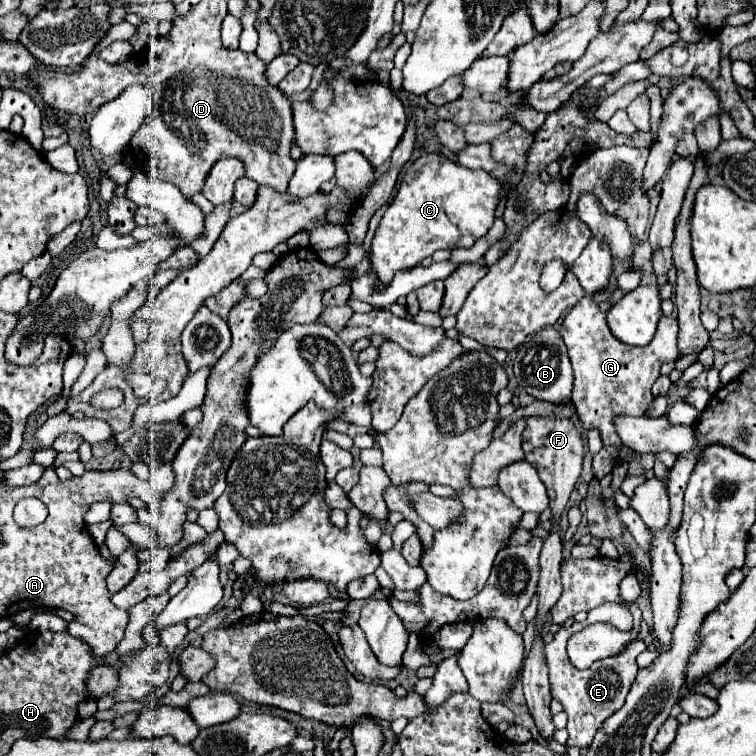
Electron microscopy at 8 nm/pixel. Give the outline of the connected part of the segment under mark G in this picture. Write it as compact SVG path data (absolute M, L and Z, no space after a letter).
M583 297L563 319L561 337L573 365L573 391L571 403L577 407L579 421L585 429L597 427L601 429L603 445L621 447L621 459L639 461L639 453L627 449L617 441L617 433L613 429L615 415L639 415L643 417L645 409L651 405L651 385L659 377L659 369L667 361L675 361L677 357L677 321L673 317L663 317L657 329L657 337L647 347L629 347L613 337L607 327L605 311L591 297Z

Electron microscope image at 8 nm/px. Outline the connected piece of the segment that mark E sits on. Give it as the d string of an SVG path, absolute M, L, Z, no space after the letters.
M605 603L605 605L599 605L597 609L591 609L589 617L583 623L573 623L573 627L569 627L569 629L561 627L555 633L555 639L545 645L549 681L551 681L551 695L553 695L553 699L561 701L563 711L567 713L567 719L569 719L567 721L567 731L569 731L567 745L569 747L589 747L597 729L601 727L601 723L623 707L625 697L627 697L627 693L629 693L629 689L635 681L635 675L639 671L635 659L637 659L639 653L643 653L647 649L641 639L635 639L633 643L629 643L629 647L621 655L597 661L585 671L577 669L569 661L565 645L567 645L571 635L575 635L577 631L583 631L587 625L593 625L597 621L607 621L607 623L615 625L619 631L631 631L631 627L633 627L633 617L631 617L631 611L629 611L627 603Z

